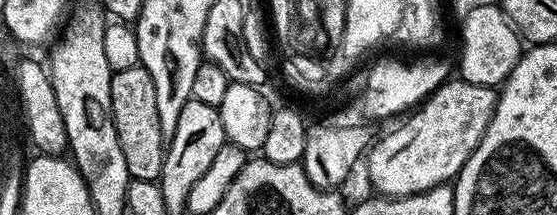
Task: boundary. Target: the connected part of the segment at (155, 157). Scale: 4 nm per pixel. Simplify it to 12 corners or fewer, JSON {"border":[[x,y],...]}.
{"border":[[149,71],[111,75],[117,140],[133,181],[158,182],[165,139]]}

